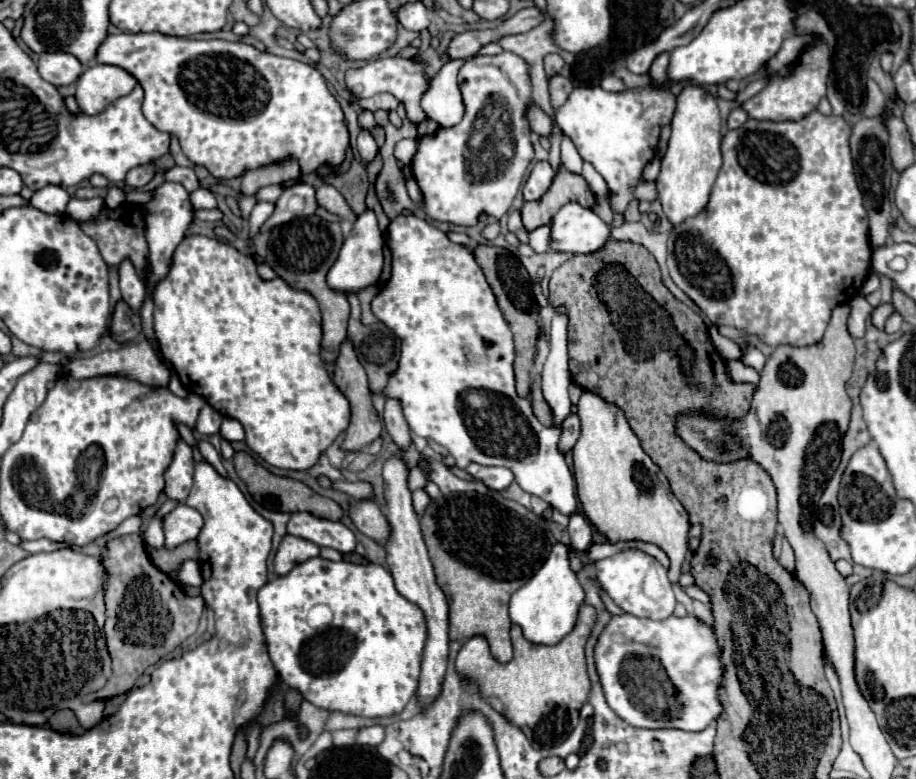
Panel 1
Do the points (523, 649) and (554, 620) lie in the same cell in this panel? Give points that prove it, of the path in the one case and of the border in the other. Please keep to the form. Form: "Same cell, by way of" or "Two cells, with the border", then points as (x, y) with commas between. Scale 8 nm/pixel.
Two cells, with the border (513, 624), (520, 626), (524, 637), (532, 643), (547, 646), (557, 645), (576, 627), (576, 623), (580, 618), (581, 606), (584, 604)

